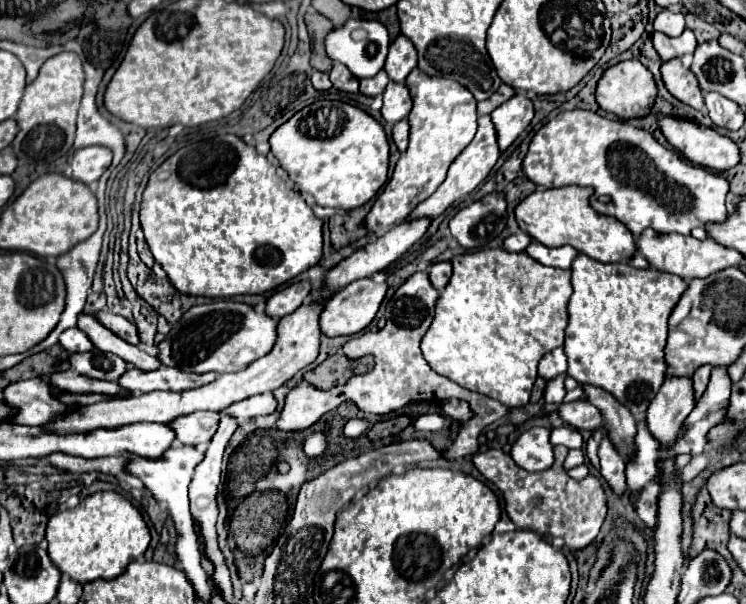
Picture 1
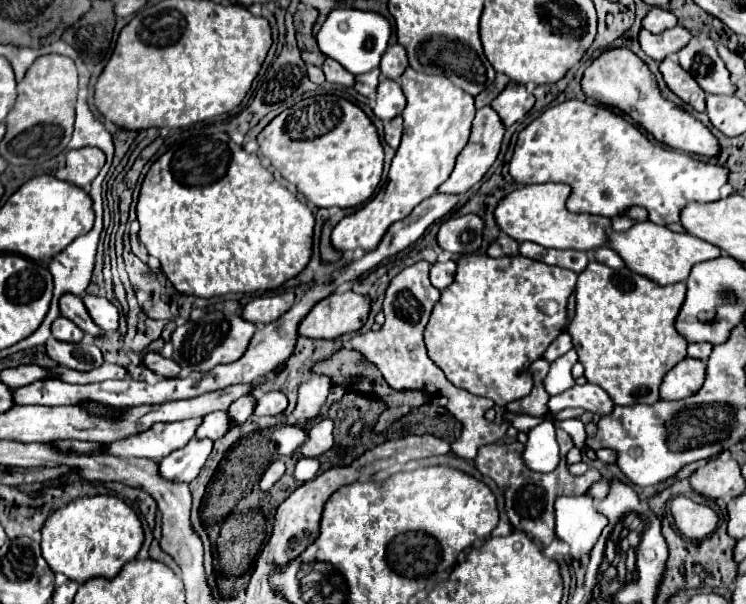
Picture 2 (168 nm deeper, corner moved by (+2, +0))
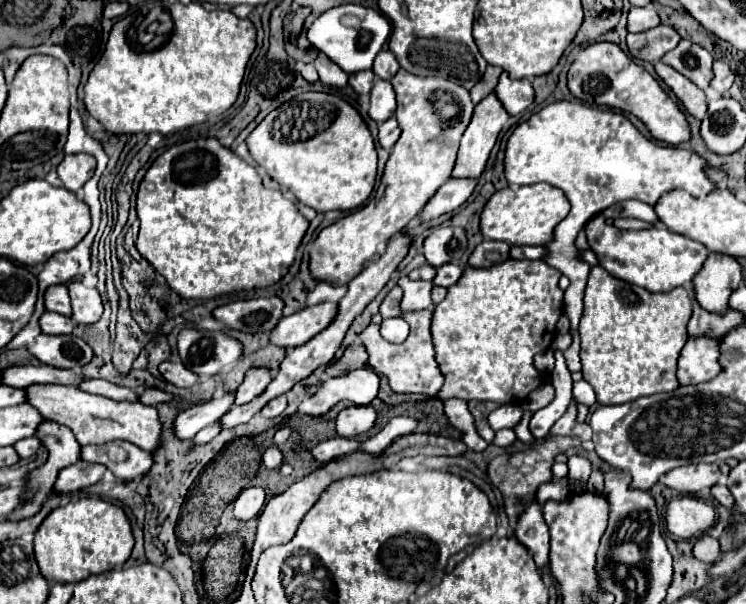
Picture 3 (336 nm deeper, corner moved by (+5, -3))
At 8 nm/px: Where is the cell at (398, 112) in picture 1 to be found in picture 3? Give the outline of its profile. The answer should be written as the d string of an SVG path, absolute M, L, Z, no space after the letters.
M375 79L375 85L371 89L371 107L369 107L369 117L377 123L383 123L385 119L395 115L395 91L389 81Z

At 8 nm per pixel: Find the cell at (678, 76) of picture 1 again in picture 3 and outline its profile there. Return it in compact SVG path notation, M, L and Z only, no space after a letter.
M655 61L653 63L655 73L665 81L665 85L677 95L677 99L685 105L685 109L695 117L695 119L703 119L707 113L707 101L705 101L705 93L693 85L687 77L683 77L681 73L677 73L673 67L665 65L663 61Z

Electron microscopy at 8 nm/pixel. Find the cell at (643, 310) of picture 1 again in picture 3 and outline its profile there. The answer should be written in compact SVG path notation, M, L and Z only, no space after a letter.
M591 267L579 335L581 373L593 387L597 403L629 403L645 395L677 389L677 357L687 339L689 317L691 299L687 289L677 287L665 295L651 295L643 287L613 279L601 267Z

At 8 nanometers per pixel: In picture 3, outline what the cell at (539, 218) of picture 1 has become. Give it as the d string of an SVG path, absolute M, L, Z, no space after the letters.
M547 183L525 185L515 193L507 187L487 201L481 213L481 235L491 241L505 241L509 245L547 245L553 237L553 229L569 213L569 201L561 189Z

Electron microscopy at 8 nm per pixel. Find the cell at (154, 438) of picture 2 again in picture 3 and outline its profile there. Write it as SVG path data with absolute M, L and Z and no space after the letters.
M225 393L221 397L213 397L207 403L181 411L179 417L175 419L177 437L193 439L197 435L197 431L201 431L203 427L221 419L231 409L233 403L235 403L235 393Z

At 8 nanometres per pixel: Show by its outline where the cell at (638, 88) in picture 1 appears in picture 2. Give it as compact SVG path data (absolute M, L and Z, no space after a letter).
M612 48L612 50L606 50L600 58L596 58L584 70L582 92L588 98L592 98L604 106L612 106L612 108L622 110L636 124L644 126L658 142L662 142L674 150L682 150L682 152L702 156L708 160L712 160L720 154L718 138L700 120L692 118L686 110L678 108L670 100L664 100L654 74L628 48Z

